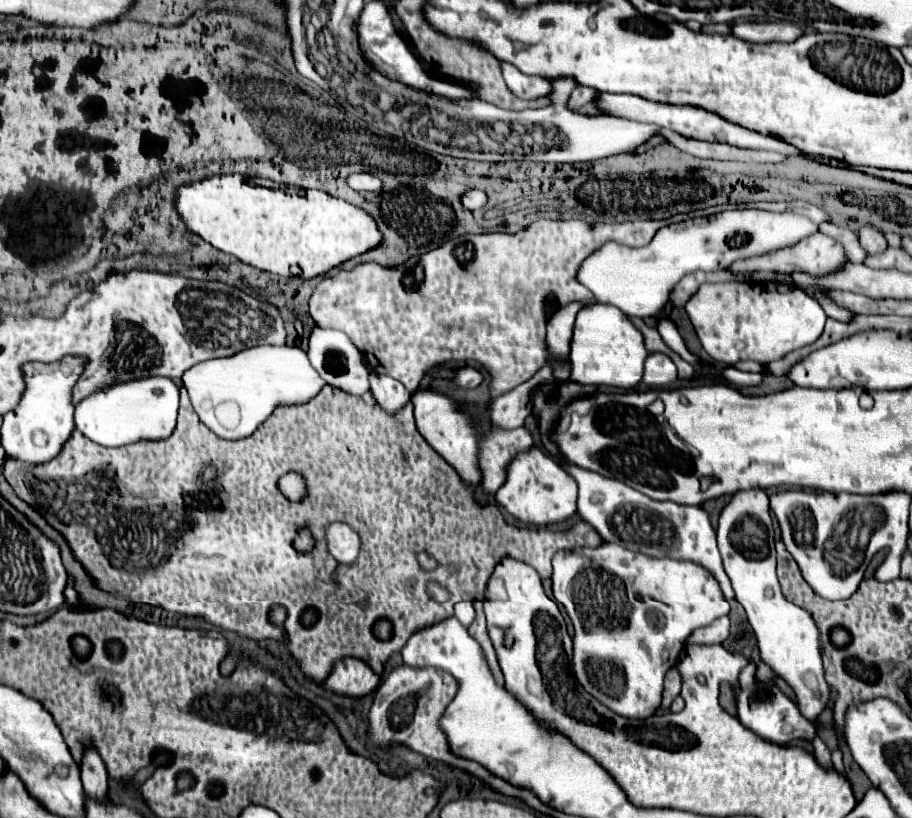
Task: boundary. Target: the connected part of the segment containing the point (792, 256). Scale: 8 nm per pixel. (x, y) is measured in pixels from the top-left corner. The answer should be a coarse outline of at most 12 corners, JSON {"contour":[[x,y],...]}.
{"contour":[[813,234],[793,248],[735,262],[733,272],[833,274],[841,244]]}

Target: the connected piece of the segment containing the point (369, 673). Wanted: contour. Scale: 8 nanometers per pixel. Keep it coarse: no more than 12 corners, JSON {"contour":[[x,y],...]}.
{"contour":[[355,658],[335,664],[325,688],[365,696],[379,676]]}

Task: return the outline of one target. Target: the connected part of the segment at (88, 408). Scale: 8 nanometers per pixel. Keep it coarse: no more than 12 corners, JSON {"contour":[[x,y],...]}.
{"contour":[[169,378],[113,384],[75,408],[101,446],[171,436],[179,388]]}

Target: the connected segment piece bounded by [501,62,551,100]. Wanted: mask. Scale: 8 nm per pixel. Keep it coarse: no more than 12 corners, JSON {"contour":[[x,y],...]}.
{"contour":[[501,62],[501,72],[519,98],[547,96],[551,86],[541,76],[527,76]]}

